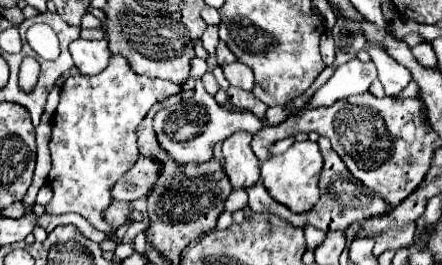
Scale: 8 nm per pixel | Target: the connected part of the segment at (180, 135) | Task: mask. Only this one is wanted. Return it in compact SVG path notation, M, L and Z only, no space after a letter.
M198 81L196 89L194 89L194 91L188 91L188 93L182 97L182 101L180 101L178 105L164 107L164 109L156 111L152 123L154 123L154 133L156 133L160 146L172 159L180 161L180 165L188 165L188 163L198 163L198 165L200 165L200 163L210 161L210 159L212 159L212 147L214 147L218 141L224 141L226 137L230 137L232 133L236 133L236 131L240 131L240 129L244 129L244 131L248 131L248 133L254 133L254 131L258 131L262 125L278 125L280 121L284 121L286 117L296 115L296 113L298 113L298 111L288 111L284 105L268 107L268 111L266 111L266 121L262 123L262 121L260 121L254 113L250 113L250 111L226 111L224 107L220 107L220 105L214 101L212 95L208 95L208 93L204 91L204 87L202 87L200 81Z

